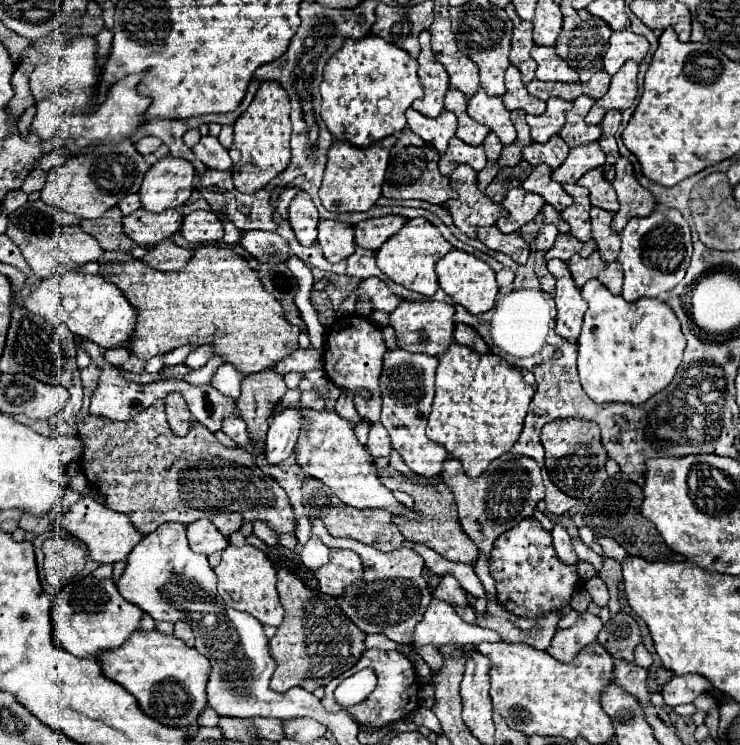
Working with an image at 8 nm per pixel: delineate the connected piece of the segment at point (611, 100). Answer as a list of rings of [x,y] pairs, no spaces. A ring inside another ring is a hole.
[[[628,60],[614,76],[612,76],[612,82],[610,82],[610,88],[608,92],[598,98],[594,102],[594,106],[590,108],[590,112],[586,114],[586,122],[588,124],[600,124],[600,120],[604,118],[606,110],[626,110],[632,106],[636,94],[638,94],[638,88],[636,88],[636,74],[638,74],[638,64]]]

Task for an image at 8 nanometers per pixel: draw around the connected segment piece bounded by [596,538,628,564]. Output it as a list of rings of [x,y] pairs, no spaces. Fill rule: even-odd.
[[[598,538],[596,542],[598,542],[598,544],[602,546],[602,550],[604,550],[602,556],[614,558],[614,560],[620,562],[620,564],[624,564],[624,560],[628,558],[628,552],[626,552],[614,538]]]

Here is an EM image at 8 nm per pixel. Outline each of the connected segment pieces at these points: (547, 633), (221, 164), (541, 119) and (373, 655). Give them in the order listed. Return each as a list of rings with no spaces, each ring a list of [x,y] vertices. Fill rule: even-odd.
[[[488,600],[488,612],[484,616],[478,616],[476,620],[478,626],[498,632],[504,642],[524,642],[538,650],[546,650],[556,632],[560,616],[548,614],[542,618],[520,618]]]
[[[202,136],[200,142],[192,148],[196,158],[204,162],[212,170],[230,170],[232,160],[228,156],[228,150],[218,142],[214,136]]]
[[[550,98],[546,104],[548,106],[546,106],[544,114],[540,114],[540,116],[528,114],[526,116],[534,142],[546,142],[550,136],[556,136],[566,122],[566,112],[572,106],[572,102],[562,100],[562,98]]]
[[[368,648],[368,650],[362,652],[362,658],[350,670],[346,670],[346,674],[350,676],[350,674],[362,670],[362,668],[372,668],[378,676],[378,684],[376,684],[374,692],[364,702],[346,710],[358,726],[386,726],[390,722],[406,718],[412,710],[416,710],[416,692],[420,690],[420,686],[418,686],[418,680],[416,680],[414,666],[406,656],[402,656],[396,650]]]

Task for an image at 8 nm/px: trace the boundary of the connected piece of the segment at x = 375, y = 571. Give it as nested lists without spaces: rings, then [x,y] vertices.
[[[312,518],[312,532],[320,536],[326,542],[326,546],[350,548],[362,556],[362,562],[366,566],[364,580],[358,586],[348,586],[346,594],[338,598],[338,604],[346,612],[346,616],[366,634],[378,632],[398,644],[412,644],[414,624],[422,620],[422,614],[432,602],[432,592],[426,580],[422,578],[422,568],[424,568],[422,556],[418,556],[412,548],[380,552],[374,546],[368,546],[356,540],[338,540],[326,532],[322,520],[318,518]]]

